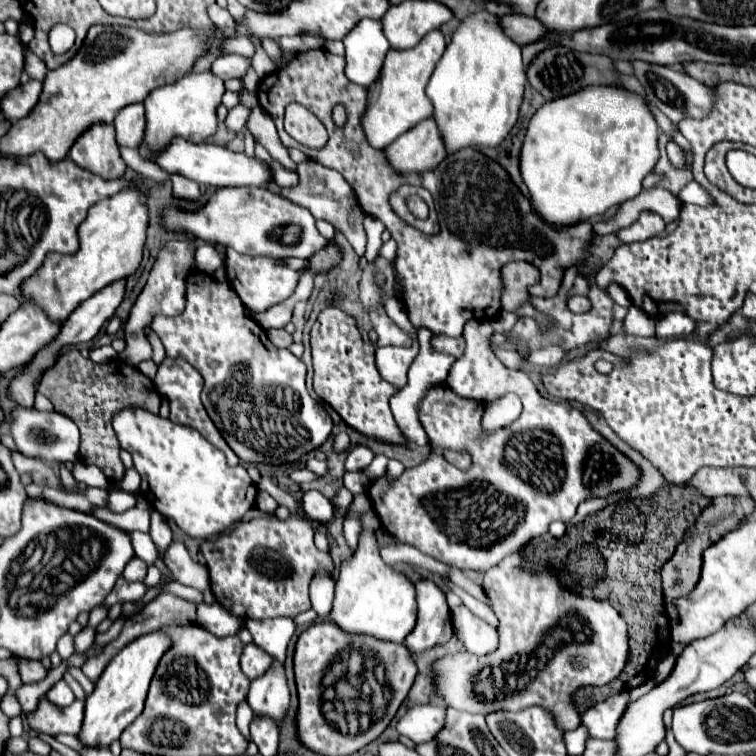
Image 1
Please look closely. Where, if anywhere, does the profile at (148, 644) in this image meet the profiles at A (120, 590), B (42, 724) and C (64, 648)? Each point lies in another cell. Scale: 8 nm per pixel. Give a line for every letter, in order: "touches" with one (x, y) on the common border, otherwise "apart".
A: apart
B: touches (83, 718)
C: apart

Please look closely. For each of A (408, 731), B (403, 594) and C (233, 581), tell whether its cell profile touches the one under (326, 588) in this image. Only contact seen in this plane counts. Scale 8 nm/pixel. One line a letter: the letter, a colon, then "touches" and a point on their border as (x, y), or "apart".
A: apart
B: touches (332, 600)
C: touches (310, 584)

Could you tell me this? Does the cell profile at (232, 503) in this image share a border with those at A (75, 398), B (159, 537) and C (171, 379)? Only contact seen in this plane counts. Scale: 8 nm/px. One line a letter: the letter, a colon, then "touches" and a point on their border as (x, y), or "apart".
A: touches (122, 410)
B: touches (161, 513)
C: touches (206, 439)

